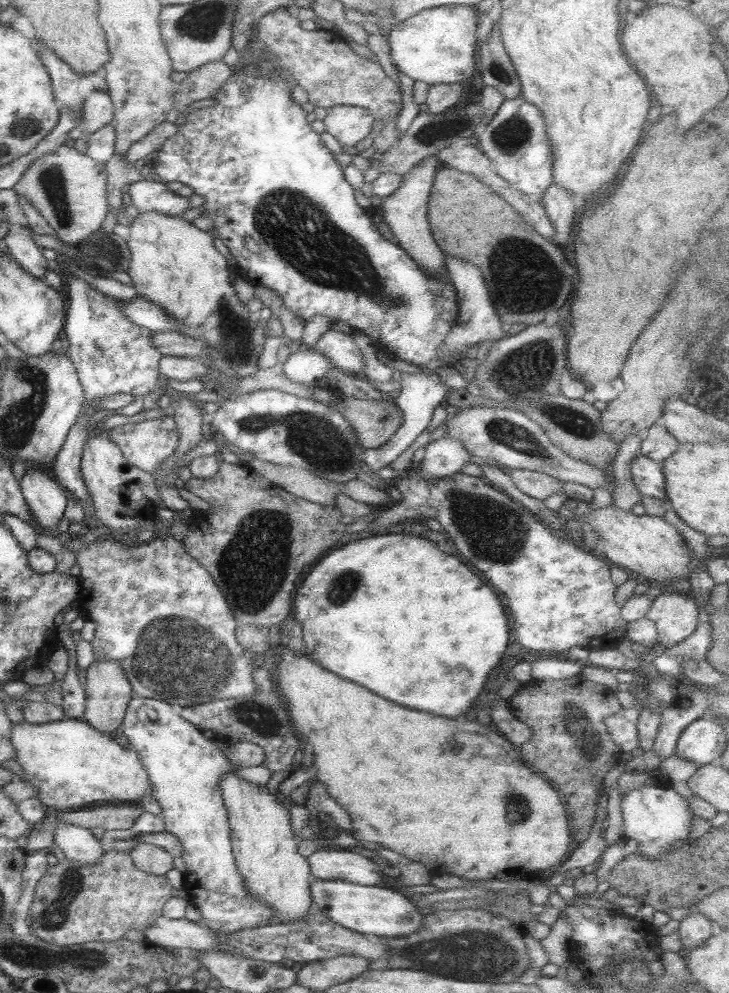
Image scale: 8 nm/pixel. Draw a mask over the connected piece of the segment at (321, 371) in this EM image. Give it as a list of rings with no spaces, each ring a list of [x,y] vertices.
[[[317,351],[291,353],[283,362],[283,376],[299,384],[317,383],[331,368],[328,360]]]

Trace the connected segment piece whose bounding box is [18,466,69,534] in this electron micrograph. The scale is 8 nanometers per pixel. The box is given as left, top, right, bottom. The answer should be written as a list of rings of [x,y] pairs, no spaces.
[[[37,466],[36,470],[25,471],[18,486],[27,503],[27,511],[37,526],[35,529],[43,534],[49,534],[49,530],[53,532],[63,516],[69,498],[67,492],[55,480],[39,472]]]

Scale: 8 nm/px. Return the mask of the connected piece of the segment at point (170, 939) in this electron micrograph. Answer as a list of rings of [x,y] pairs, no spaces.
[[[159,916],[143,932],[144,942],[163,949],[187,948],[193,951],[217,951],[219,941],[201,922],[189,922],[185,918],[169,919]]]

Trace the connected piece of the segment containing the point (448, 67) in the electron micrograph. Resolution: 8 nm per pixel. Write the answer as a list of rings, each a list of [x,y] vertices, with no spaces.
[[[445,5],[421,10],[405,21],[395,22],[393,28],[389,29],[386,38],[389,56],[393,64],[413,81],[421,81],[426,85],[465,83],[476,75],[477,70],[475,66],[475,52],[478,44],[476,25],[477,11],[469,5]]]

